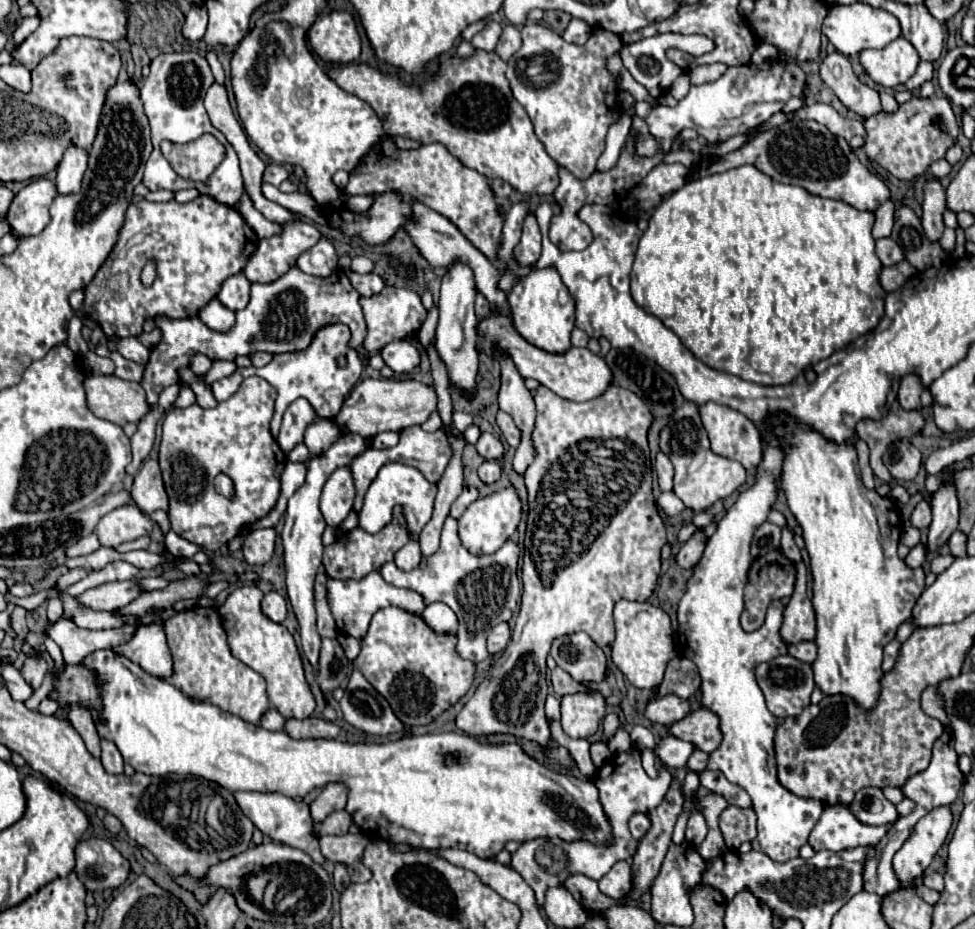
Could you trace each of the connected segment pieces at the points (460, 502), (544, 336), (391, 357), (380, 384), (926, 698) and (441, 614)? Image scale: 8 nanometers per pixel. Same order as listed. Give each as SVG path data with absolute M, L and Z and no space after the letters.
M463 487L461 495L459 495L459 497L453 501L453 505L451 505L451 517L459 519L459 517L463 515L463 511L465 511L477 497L479 497L479 493L477 493L475 487Z
M555 267L531 269L509 291L511 319L517 333L545 351L567 351L571 347L571 331L575 327L575 303L569 289L563 285Z
M393 341L381 349L381 355L395 373L411 373L419 365L419 351L411 341Z
M365 379L357 383L347 399L343 401L341 411L333 417L333 423L343 433L357 433L365 439L375 437L381 431L401 431L411 425L421 425L429 419L429 415L437 411L437 393L435 387L407 379Z
M927 687L921 695L921 709L929 715L929 717L935 717L937 721L941 721L945 727L949 725L949 717L943 709L943 697L939 695L939 689L937 687Z
M431 603L421 613L423 621L437 633L455 633L457 631L457 617L445 603Z

